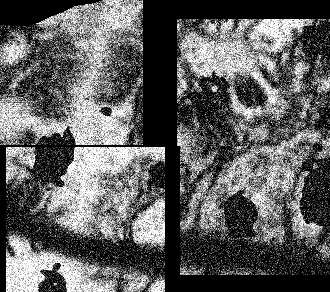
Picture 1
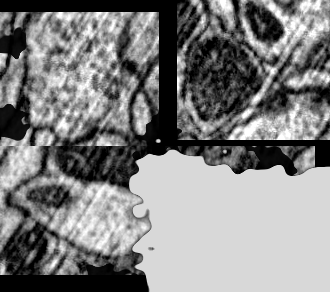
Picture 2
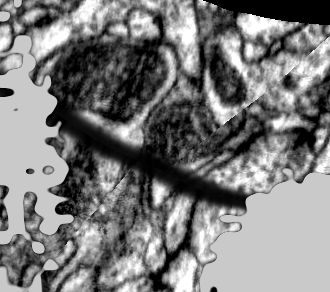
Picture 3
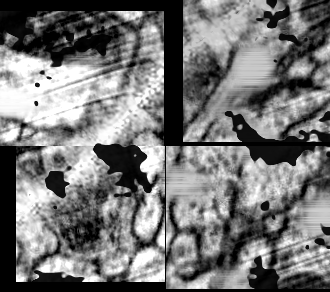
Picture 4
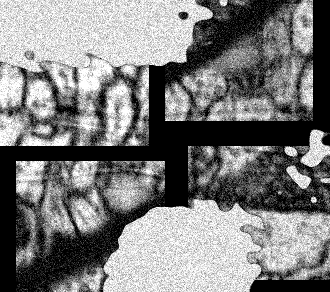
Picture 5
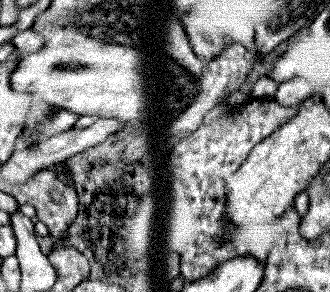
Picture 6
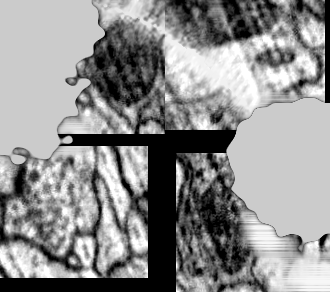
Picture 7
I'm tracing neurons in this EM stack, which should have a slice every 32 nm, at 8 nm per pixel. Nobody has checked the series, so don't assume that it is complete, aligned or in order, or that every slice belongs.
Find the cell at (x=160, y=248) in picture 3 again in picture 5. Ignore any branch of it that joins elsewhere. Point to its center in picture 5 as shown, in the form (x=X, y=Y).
(x=305, y=37)

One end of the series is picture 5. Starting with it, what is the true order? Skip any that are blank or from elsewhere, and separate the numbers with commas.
5, 4, 6, 7, 1, 2, 3

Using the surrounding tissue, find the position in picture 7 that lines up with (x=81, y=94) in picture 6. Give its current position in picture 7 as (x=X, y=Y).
(x=266, y=86)

